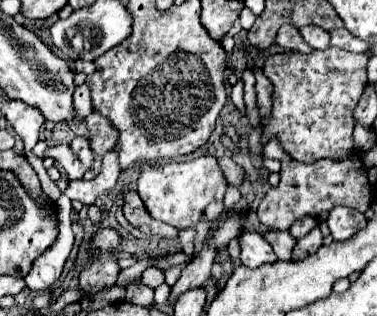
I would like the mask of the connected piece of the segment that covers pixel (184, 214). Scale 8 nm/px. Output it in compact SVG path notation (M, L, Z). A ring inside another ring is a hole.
M211 154L199 156L195 160L187 160L187 162L143 166L141 176L137 180L137 192L139 192L141 200L145 202L147 212L155 220L171 224L177 230L195 226L201 220L201 216L205 214L205 208L213 200L215 202L223 200L227 188L229 188L229 182L221 174L217 156L211 156Z

